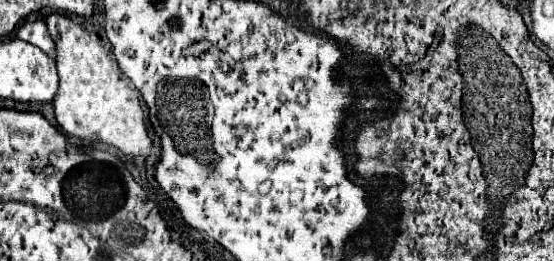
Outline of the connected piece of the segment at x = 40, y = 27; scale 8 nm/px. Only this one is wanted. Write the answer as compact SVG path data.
M24 21L18 31L16 31L18 39L24 39L28 43L34 43L36 47L40 47L44 53L54 55L54 41L46 31L46 23L44 21Z

